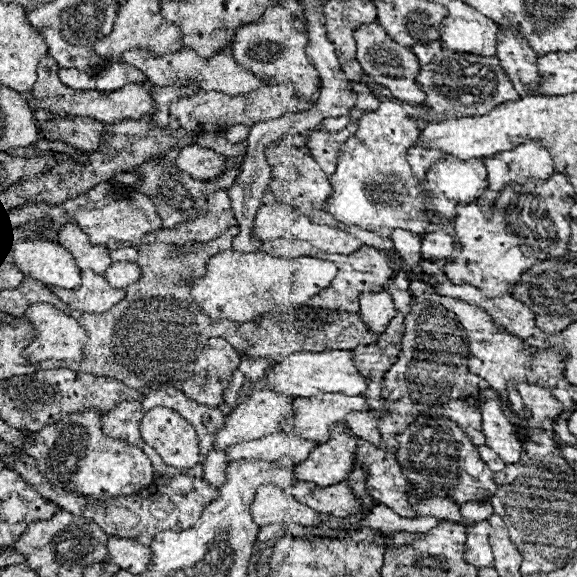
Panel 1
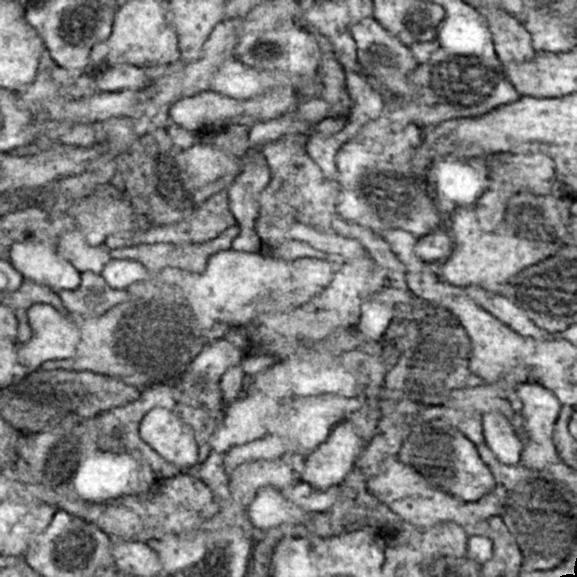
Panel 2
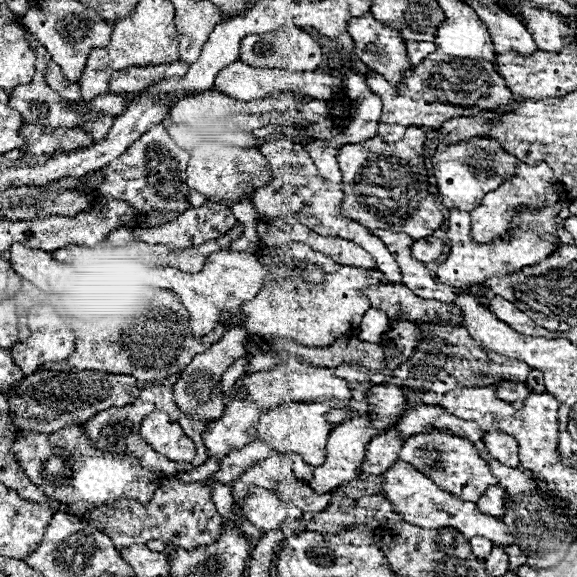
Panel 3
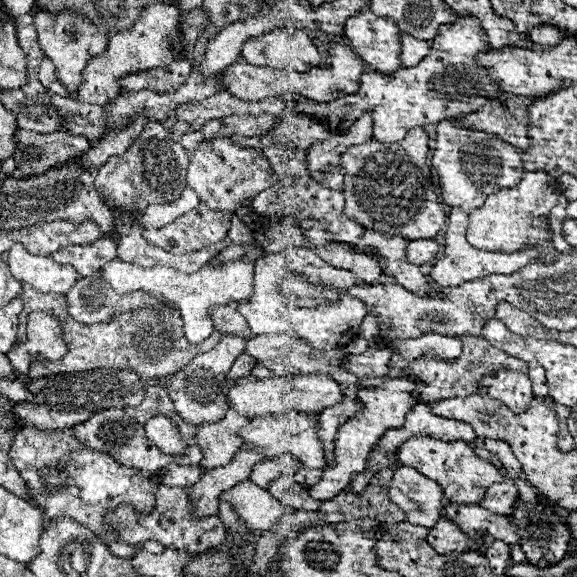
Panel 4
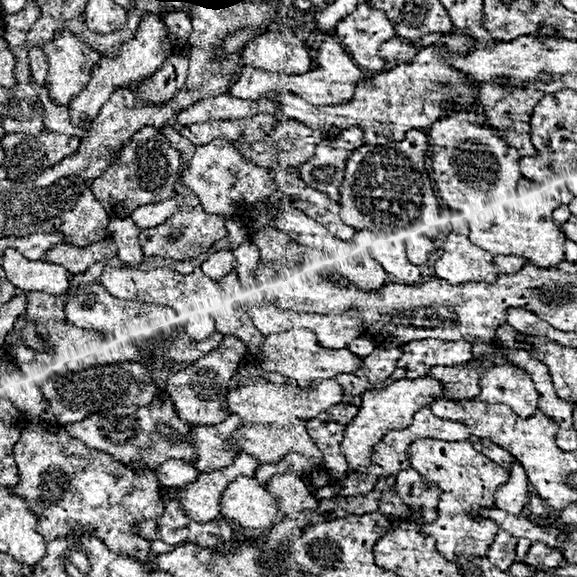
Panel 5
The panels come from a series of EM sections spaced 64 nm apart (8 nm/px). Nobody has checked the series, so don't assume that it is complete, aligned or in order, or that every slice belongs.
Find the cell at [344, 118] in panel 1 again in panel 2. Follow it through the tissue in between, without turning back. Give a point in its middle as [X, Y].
[328, 127]

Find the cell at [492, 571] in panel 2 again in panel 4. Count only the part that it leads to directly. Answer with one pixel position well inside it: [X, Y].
[499, 556]

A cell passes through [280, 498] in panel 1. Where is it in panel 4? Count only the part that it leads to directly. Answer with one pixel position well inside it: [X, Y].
[258, 508]

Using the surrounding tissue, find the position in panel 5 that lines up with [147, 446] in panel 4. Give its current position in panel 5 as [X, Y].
[151, 444]

